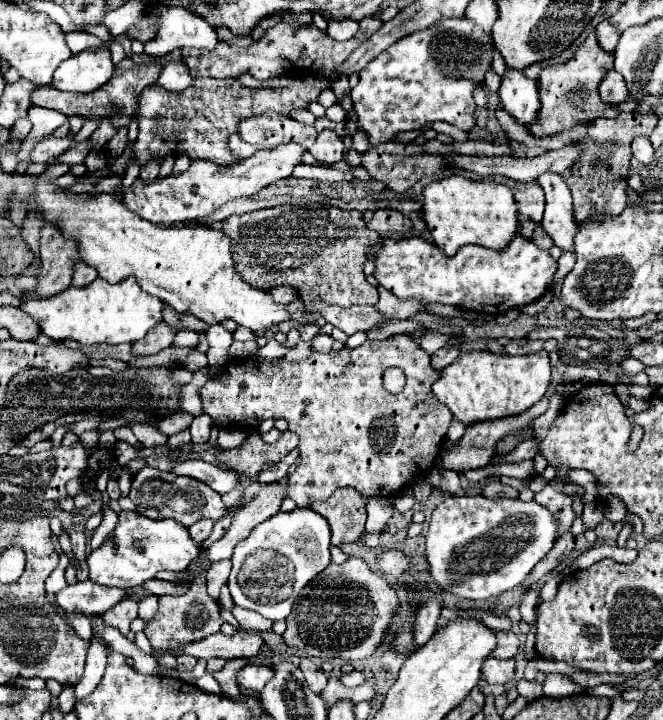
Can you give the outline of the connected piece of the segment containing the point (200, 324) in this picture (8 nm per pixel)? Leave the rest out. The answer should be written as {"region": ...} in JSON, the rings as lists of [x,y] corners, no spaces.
{"region":[[[164,305],[164,321],[176,331],[182,331],[182,329],[190,329],[190,331],[196,331],[196,333],[208,331],[208,325],[204,325],[204,321],[200,321],[192,315],[180,315],[170,305]]]}

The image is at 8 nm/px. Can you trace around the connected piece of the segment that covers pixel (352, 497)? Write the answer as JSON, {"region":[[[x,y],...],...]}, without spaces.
{"region":[[[338,489],[326,503],[314,503],[310,509],[330,521],[332,545],[352,543],[356,537],[364,535],[366,505],[356,489]]]}

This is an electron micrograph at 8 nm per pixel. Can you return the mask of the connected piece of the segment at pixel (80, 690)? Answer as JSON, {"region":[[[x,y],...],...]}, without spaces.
{"region":[[[92,639],[88,647],[88,657],[86,657],[86,671],[82,675],[82,681],[74,685],[76,703],[86,699],[96,689],[96,685],[102,681],[104,669],[106,669],[106,655],[108,655],[106,645],[100,645],[98,641]]]}

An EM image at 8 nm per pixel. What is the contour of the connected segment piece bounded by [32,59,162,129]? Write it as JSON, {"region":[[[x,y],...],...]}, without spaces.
{"region":[[[122,59],[120,65],[114,69],[114,77],[112,81],[108,81],[102,89],[96,89],[96,93],[86,93],[86,95],[78,95],[78,93],[64,93],[64,91],[56,91],[50,87],[38,87],[32,93],[32,101],[38,107],[48,107],[48,109],[56,109],[68,117],[72,115],[82,115],[82,117],[94,117],[94,119],[104,119],[108,117],[112,121],[112,125],[116,129],[128,127],[130,119],[136,115],[136,97],[140,95],[140,91],[152,83],[158,81],[162,71],[160,63],[148,63],[148,65],[136,65],[132,59]]]}

